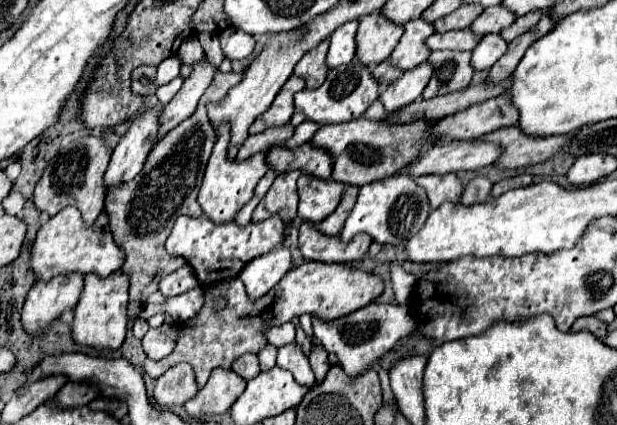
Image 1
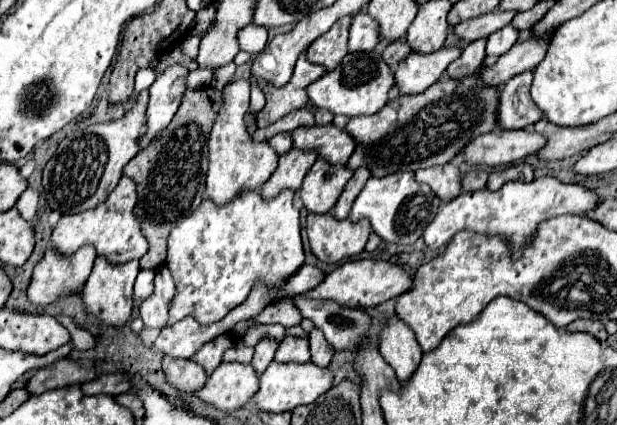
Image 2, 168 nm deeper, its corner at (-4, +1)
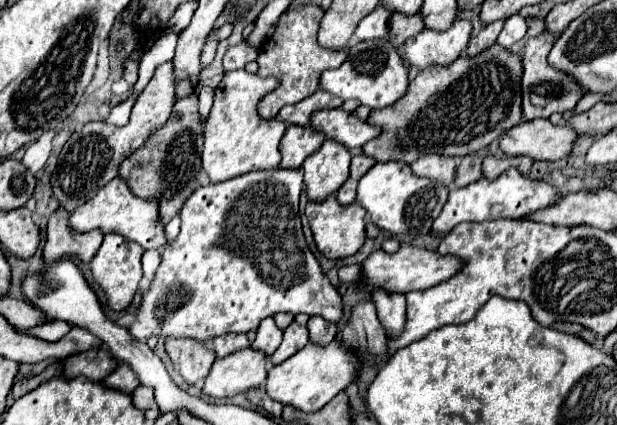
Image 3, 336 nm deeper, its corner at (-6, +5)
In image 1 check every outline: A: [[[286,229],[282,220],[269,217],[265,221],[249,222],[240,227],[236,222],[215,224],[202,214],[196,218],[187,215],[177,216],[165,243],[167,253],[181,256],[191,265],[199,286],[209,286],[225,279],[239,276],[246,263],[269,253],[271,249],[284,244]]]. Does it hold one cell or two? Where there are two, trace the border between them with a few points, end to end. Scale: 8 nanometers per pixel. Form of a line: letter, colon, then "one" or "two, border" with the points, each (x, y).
A: one

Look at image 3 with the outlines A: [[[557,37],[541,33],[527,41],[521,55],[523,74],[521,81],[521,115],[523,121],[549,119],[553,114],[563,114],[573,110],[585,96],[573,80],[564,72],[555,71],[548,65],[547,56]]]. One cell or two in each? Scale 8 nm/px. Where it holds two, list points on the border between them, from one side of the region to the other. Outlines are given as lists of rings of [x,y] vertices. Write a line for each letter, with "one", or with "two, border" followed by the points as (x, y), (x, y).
A: one

